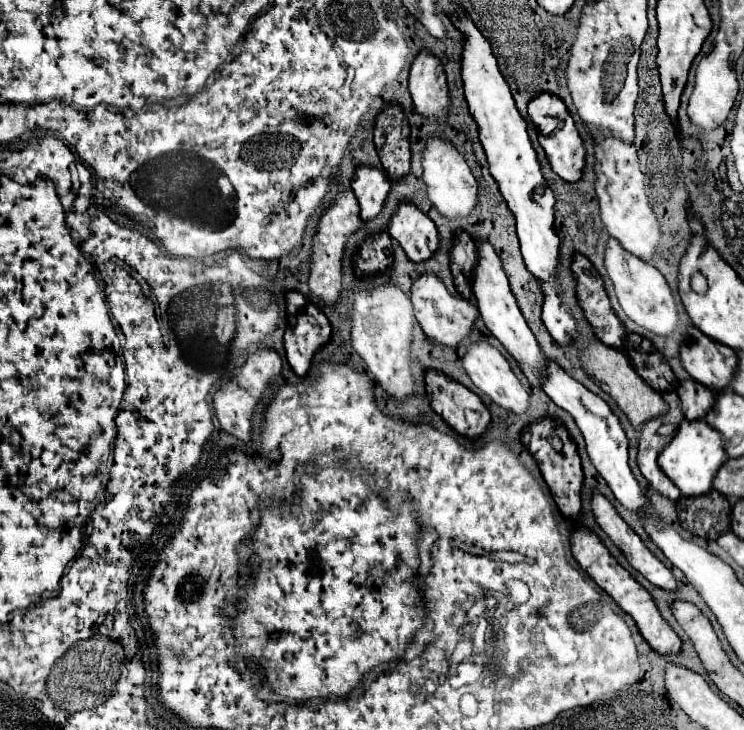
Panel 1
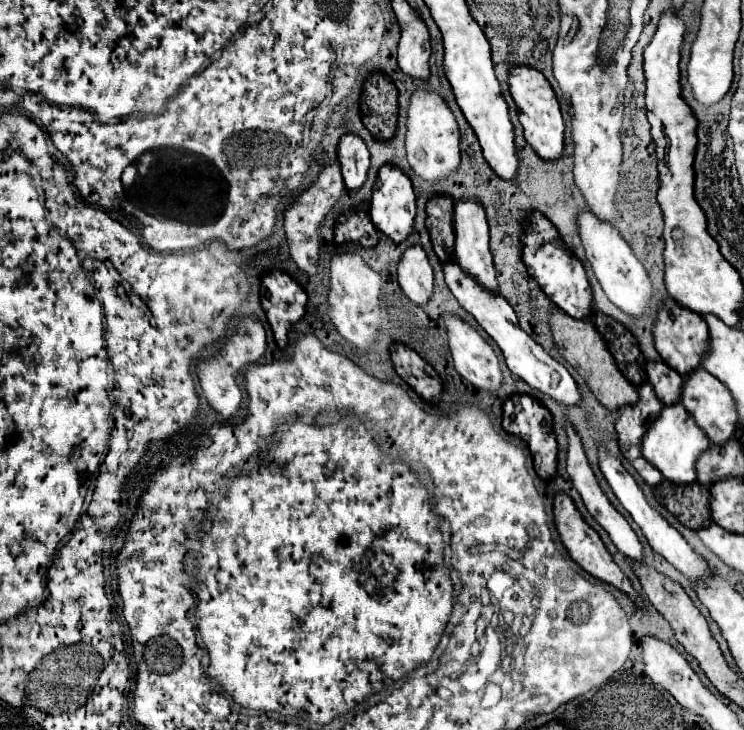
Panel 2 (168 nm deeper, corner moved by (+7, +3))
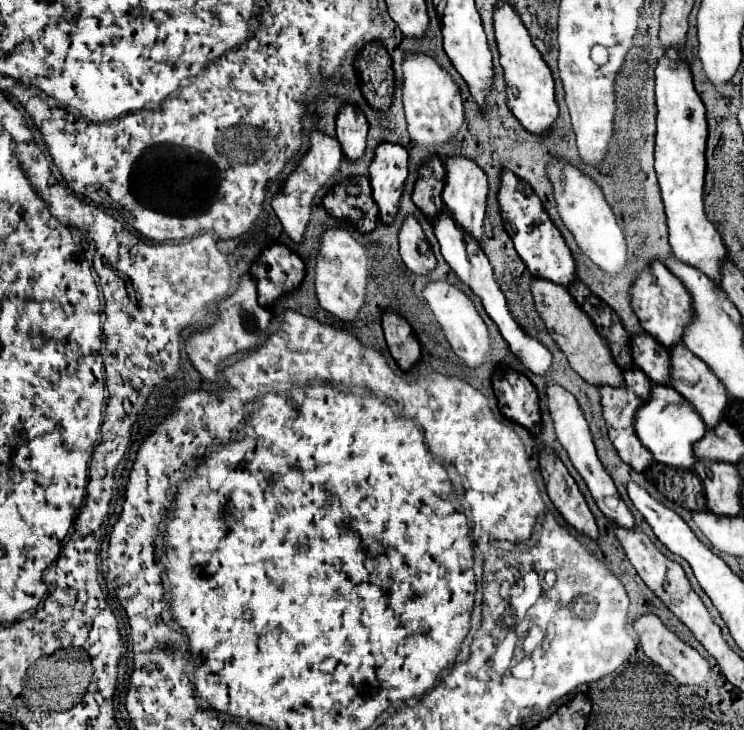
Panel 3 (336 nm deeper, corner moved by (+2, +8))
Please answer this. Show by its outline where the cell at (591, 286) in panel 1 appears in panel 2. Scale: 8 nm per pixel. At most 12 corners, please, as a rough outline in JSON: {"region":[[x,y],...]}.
{"region":[[542,213],[530,217],[522,259],[542,291],[586,319],[584,265]]}

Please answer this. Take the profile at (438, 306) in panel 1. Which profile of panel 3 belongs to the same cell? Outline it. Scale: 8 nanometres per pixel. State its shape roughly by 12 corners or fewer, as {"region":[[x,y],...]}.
{"region":[[415,216],[399,230],[407,268],[427,274],[435,266],[431,244]]}

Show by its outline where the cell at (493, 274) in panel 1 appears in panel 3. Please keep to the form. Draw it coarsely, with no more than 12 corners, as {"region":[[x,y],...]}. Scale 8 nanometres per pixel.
{"region":[[445,158],[443,202],[483,238],[487,176],[469,158]]}

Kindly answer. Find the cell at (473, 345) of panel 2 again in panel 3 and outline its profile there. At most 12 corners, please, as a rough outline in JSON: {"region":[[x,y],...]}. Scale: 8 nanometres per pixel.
{"region":[[445,280],[423,298],[453,352],[469,366],[489,356],[489,332],[473,302]]}

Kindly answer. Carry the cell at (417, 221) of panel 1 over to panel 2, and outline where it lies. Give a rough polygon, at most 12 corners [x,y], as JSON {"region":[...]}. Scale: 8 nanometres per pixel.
{"region":[[382,167],[370,219],[394,243],[414,231],[416,195],[396,167]]}

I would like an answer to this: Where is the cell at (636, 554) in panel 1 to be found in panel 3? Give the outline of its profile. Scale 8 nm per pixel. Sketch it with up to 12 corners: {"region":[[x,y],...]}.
{"region":[[547,384],[557,438],[599,510],[635,528],[573,394]]}

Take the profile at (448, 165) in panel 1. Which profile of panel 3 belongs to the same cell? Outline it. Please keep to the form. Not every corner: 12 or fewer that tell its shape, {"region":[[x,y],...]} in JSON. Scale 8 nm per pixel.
{"region":[[429,56],[403,58],[403,106],[419,146],[463,124],[453,78]]}

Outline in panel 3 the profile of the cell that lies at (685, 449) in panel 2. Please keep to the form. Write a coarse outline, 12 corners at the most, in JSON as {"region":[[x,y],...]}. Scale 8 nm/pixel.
{"region":[[653,384],[635,432],[657,462],[691,468],[701,416],[671,386]]}

